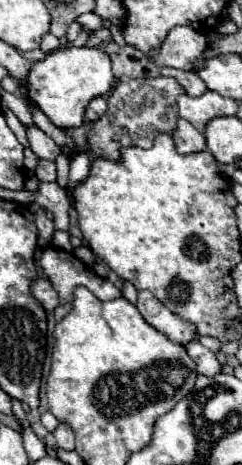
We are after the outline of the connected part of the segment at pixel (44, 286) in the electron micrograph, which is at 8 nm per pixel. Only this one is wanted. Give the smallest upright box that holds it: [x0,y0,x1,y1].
[32,278,58,310]

